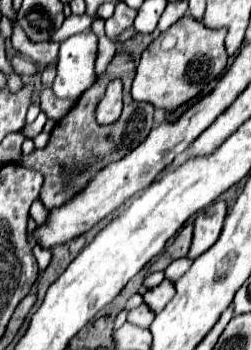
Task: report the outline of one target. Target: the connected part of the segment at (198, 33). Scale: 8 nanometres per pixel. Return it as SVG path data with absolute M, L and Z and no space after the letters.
M182 17L166 33L160 33L154 43L142 53L138 73L132 85L136 101L148 101L168 113L176 111L186 101L198 97L206 85L220 77L226 69L228 55L224 49L226 29L206 29L192 17Z

